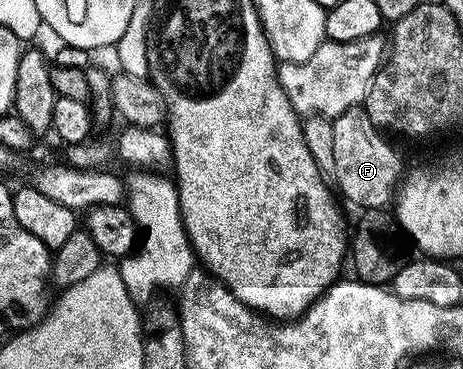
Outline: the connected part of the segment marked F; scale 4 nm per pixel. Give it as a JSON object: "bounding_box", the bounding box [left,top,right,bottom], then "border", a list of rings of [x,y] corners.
{"bounding_box":[331,107,405,212],"border":[[[362,107],[343,113],[332,121],[332,126],[335,170],[331,174],[337,179],[342,194],[353,205],[365,208],[361,210],[370,212],[386,209],[386,205],[392,203],[405,174],[402,160],[387,143],[376,144],[373,123]]]}

